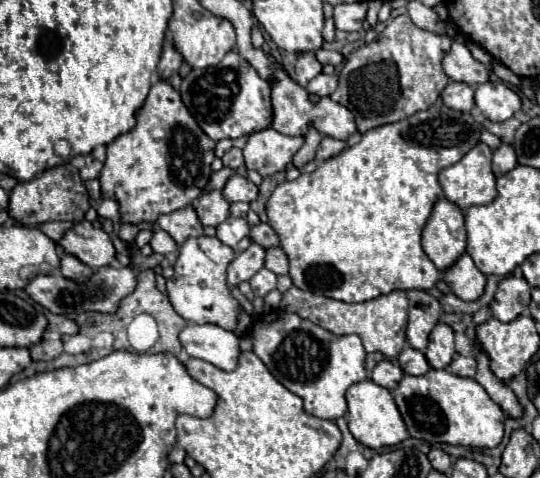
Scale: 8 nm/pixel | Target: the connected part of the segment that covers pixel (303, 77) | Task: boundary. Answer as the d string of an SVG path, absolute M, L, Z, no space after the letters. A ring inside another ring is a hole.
M301 51L301 53L297 53L295 71L297 71L297 83L301 87L307 87L309 79L313 79L315 75L319 75L321 69L323 69L323 65L317 63L317 59L313 59L313 51Z

